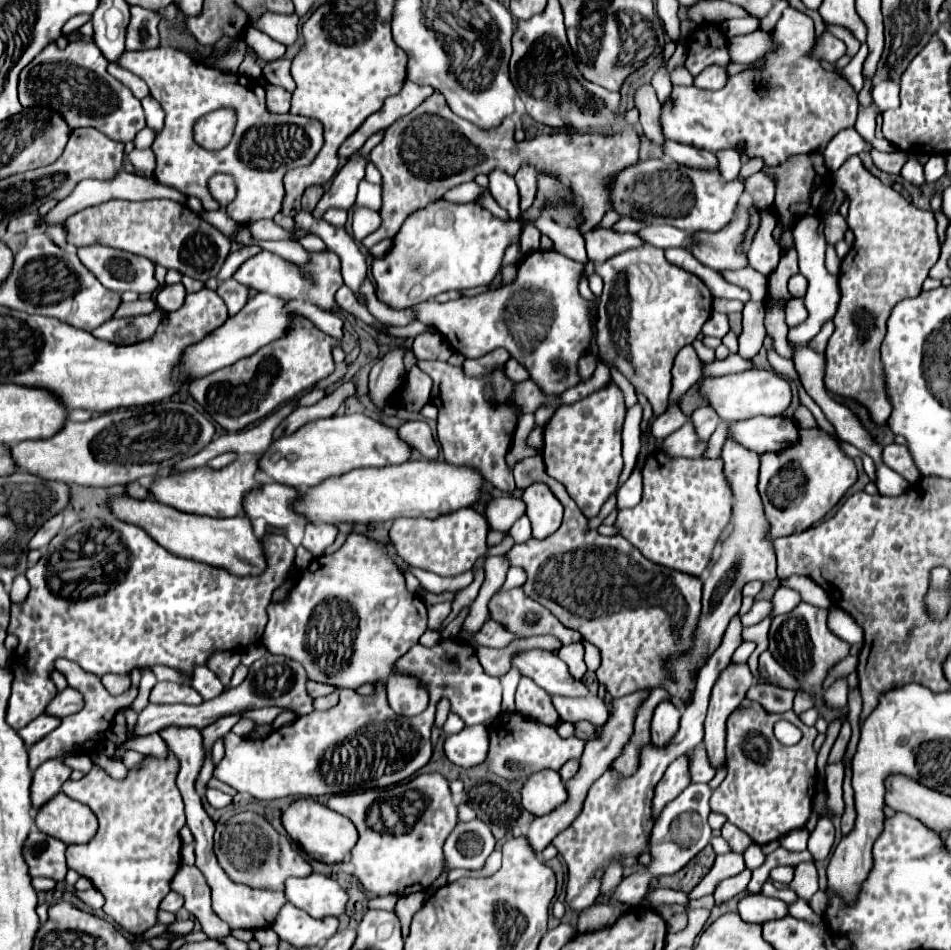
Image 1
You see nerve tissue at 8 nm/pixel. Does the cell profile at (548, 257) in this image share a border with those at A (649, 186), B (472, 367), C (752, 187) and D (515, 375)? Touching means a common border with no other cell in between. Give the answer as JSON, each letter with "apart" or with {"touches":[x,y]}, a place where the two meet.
{"A":"apart","B":{"touches":[491,352]},"C":"apart","D":{"touches":[521,365]}}

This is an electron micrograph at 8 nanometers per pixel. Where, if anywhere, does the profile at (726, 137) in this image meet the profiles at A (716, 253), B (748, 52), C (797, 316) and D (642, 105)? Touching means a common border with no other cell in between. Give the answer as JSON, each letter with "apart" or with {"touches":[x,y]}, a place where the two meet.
{"A":"apart","B":{"touches":[773,48]},"C":"apart","D":{"touches":[660,123]}}

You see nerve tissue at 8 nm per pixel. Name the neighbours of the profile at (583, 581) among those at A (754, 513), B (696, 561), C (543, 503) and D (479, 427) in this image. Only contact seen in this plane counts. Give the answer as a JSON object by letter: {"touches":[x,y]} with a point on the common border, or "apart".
{"A":{"touches":[692,643]},"B":{"touches":[655,562]},"C":{"touches":[554,496]},"D":{"touches":[513,478]}}

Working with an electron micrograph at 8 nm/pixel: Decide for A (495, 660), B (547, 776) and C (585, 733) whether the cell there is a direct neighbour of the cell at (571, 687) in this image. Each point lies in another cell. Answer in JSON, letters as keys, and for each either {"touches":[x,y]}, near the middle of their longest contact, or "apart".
{"A":{"touches":[512,661]},"B":"apart","C":"apart"}

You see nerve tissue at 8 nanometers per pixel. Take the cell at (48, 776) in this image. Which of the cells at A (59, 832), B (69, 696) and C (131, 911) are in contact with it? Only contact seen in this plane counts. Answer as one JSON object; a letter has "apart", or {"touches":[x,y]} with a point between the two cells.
{"A":{"touches":[48,800]},"B":"apart","C":{"touches":[62,784]}}

